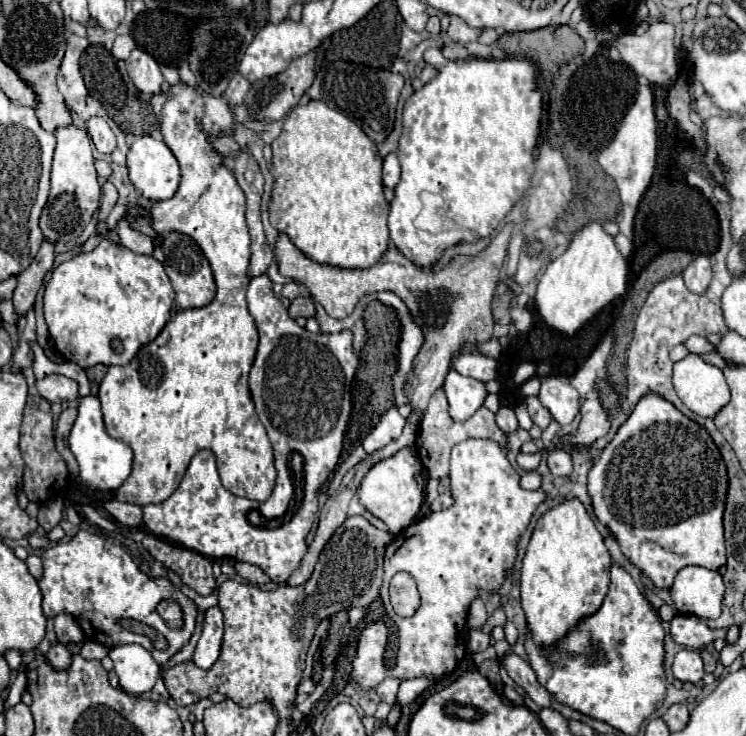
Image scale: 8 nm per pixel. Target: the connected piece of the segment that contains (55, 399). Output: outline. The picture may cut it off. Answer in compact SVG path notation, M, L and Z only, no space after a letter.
M47 375L43 379L35 381L35 387L39 391L39 395L43 399L47 399L49 403L63 403L63 401L73 401L77 399L77 383L69 377L63 375Z

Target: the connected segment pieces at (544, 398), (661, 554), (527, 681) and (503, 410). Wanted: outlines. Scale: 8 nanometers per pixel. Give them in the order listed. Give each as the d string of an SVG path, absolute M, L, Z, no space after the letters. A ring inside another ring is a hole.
M547 377L541 381L539 401L549 409L559 425L569 425L579 411L579 393L565 377Z
M645 393L633 413L627 417L627 421L617 429L615 437L607 443L607 447L603 449L603 453L599 455L599 459L593 463L591 471L589 471L589 495L593 499L593 507L595 507L595 515L597 519L609 527L609 531L615 535L615 539L621 545L621 551L657 585L657 587L671 587L679 569L687 567L687 565L701 565L707 569L719 569L725 565L725 539L723 539L723 509L725 509L725 501L727 501L727 485L729 485L729 477L727 477L727 465L717 449L717 445L711 441L711 435L707 433L707 429L703 429L699 423L693 423L691 419L687 419L675 405L671 405L667 399L659 397L659 393Z
M507 653L507 655L503 655L501 665L507 669L509 677L511 677L519 687L523 687L525 693L527 693L537 705L549 707L551 695L547 693L545 687L539 685L533 669L529 667L529 663L527 663L525 659L521 659L521 657L515 655L515 653Z
M499 407L497 411L497 425L501 427L501 431L505 431L507 435L517 431L517 419L515 419L515 413L511 407Z

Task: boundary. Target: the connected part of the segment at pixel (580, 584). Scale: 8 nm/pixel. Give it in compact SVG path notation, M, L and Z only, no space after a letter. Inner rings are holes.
M577 497L565 499L539 517L521 567L521 605L539 647L563 639L581 617L601 607L609 587L609 567L605 541Z

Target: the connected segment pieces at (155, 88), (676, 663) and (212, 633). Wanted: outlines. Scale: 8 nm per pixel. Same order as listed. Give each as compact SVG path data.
M133 49L129 59L125 61L127 71L131 81L141 93L161 93L161 83L163 83L163 73L153 57L143 53L141 49Z
M683 649L675 655L673 659L673 677L679 679L681 683L689 681L689 683L697 683L705 673L703 673L703 661L699 651L695 649Z
M209 607L205 611L203 631L201 631L201 637L197 641L195 655L193 655L193 661L195 661L197 667L209 669L217 661L219 649L221 649L221 639L223 639L223 615L221 615L221 609L219 607Z

